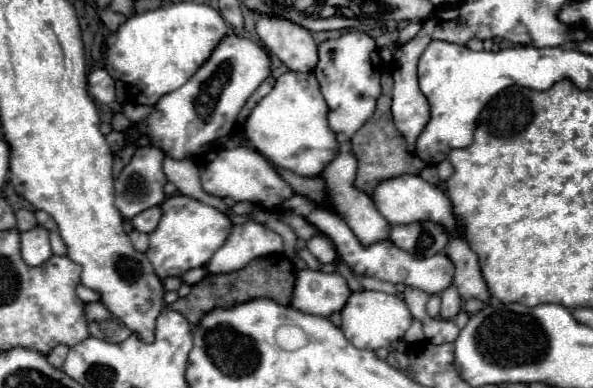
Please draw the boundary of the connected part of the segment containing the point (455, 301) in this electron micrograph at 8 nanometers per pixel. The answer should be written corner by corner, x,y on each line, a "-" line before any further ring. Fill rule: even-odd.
455,285
445,289
441,293
441,317
443,319
453,319
461,311
461,303
463,301
461,301
461,295
459,295

